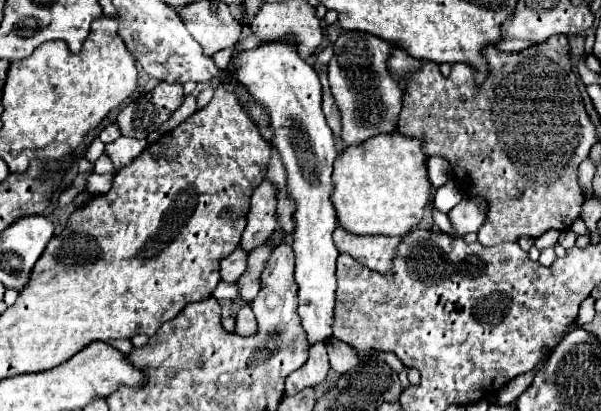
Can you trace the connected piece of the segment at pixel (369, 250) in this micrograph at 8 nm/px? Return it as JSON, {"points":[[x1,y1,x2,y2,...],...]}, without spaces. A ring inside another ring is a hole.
{"points":[[337,225,333,231,335,247,343,253,349,253,359,263,365,263,369,269,385,273,391,269,391,261,401,237,387,235,351,235]]}

